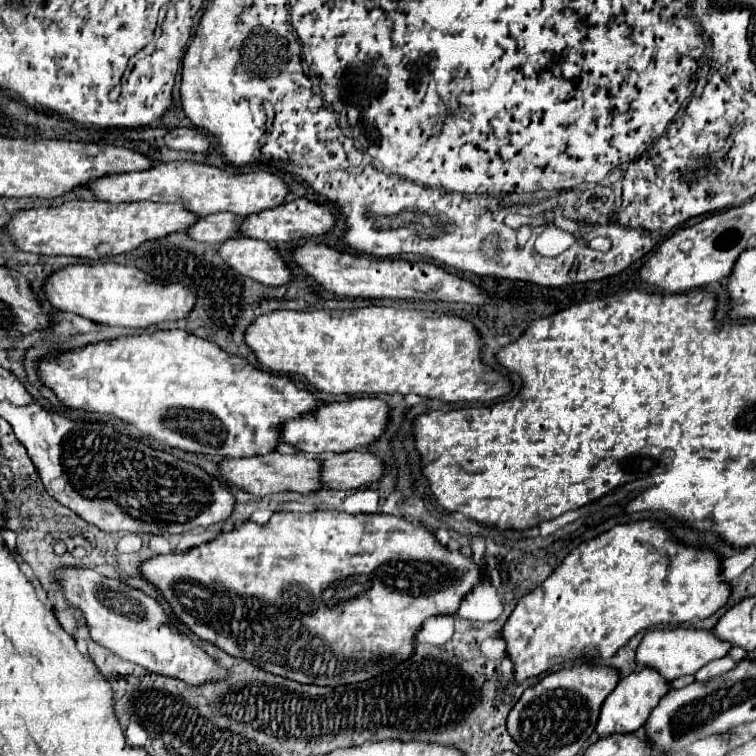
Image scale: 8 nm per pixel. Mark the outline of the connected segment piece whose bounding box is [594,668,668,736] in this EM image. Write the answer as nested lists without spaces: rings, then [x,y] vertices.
[[[642,668],[640,672],[632,672],[630,676],[622,678],[618,686],[612,690],[612,694],[604,700],[598,724],[596,724],[596,734],[598,736],[610,736],[610,734],[628,734],[636,732],[648,718],[650,710],[658,704],[658,700],[668,692],[666,680],[652,668]]]

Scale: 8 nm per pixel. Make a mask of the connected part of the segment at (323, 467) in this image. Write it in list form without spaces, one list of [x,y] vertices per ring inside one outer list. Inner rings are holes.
[[[368,450],[334,454],[320,464],[320,484],[334,490],[354,490],[376,482],[382,476],[382,462]]]

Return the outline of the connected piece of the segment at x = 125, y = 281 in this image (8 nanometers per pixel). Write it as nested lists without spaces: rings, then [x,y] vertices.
[[[114,262],[68,264],[44,282],[44,294],[56,310],[74,312],[92,322],[124,328],[148,328],[164,320],[178,320],[194,306],[194,294],[182,284],[160,284],[134,266]]]

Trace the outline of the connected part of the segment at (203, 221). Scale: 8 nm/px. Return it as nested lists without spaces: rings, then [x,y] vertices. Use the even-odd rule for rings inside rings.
[[[220,212],[212,216],[198,216],[192,226],[188,226],[188,238],[196,242],[226,242],[228,238],[238,234],[238,224],[242,218],[230,212]]]

